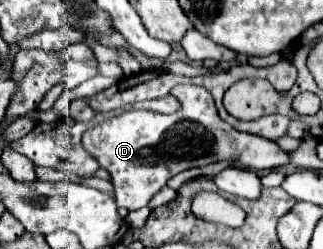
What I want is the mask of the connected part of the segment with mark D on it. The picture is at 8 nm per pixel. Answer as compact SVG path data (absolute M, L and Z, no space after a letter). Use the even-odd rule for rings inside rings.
M175 86L171 94L181 102L181 110L175 114L157 114L149 110L129 110L123 112L121 116L115 116L111 120L105 120L103 124L97 124L83 134L83 146L97 158L101 168L105 168L111 174L111 182L115 186L115 202L117 206L123 206L127 210L137 210L149 204L151 196L155 196L169 178L175 174L193 168L193 166L207 166L213 162L231 162L235 168L245 168L245 170L275 170L275 168L285 168L291 164L291 154L277 146L275 142L255 136L255 134L245 134L237 132L231 128L227 122L223 122L217 114L215 102L211 94L201 88L201 86Z

